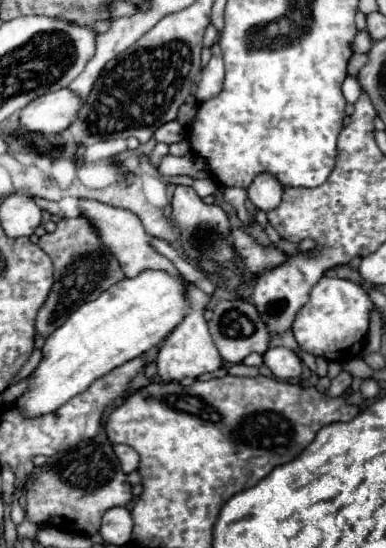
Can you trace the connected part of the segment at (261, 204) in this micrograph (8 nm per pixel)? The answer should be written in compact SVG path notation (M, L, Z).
M259 173L259 177L251 181L247 195L255 203L257 209L269 211L281 203L283 187L279 185L279 181L275 181L275 177L271 177L271 173Z

